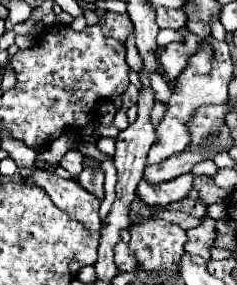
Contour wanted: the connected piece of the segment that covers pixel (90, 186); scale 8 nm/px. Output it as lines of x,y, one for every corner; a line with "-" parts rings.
88,161
88,163
84,163
84,171
78,175
78,183
86,189
86,191
90,191
92,195
94,195
94,191
96,189
102,189
104,191
104,173
100,171
100,167
98,167
98,163
96,161

